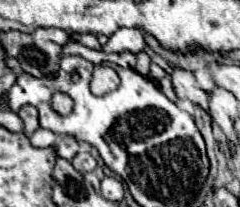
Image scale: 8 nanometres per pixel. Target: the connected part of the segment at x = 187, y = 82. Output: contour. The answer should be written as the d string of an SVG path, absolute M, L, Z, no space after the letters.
M171 66L171 82L173 82L173 90L177 94L179 100L191 100L193 104L201 106L205 112L207 110L207 94L197 86L195 74L191 70L181 70L179 66Z

